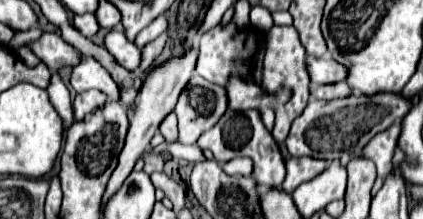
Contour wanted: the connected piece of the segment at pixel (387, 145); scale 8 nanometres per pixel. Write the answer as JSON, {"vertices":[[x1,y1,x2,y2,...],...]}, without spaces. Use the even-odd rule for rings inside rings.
{"vertices":[[396,123,394,127,388,127,386,131,382,131,382,135,376,135,360,153,360,157,364,159,372,159,376,163,377,179,371,190,372,196,375,196,382,187,384,179,390,171,392,171,392,153,396,149,396,141,400,135,400,125]]}

